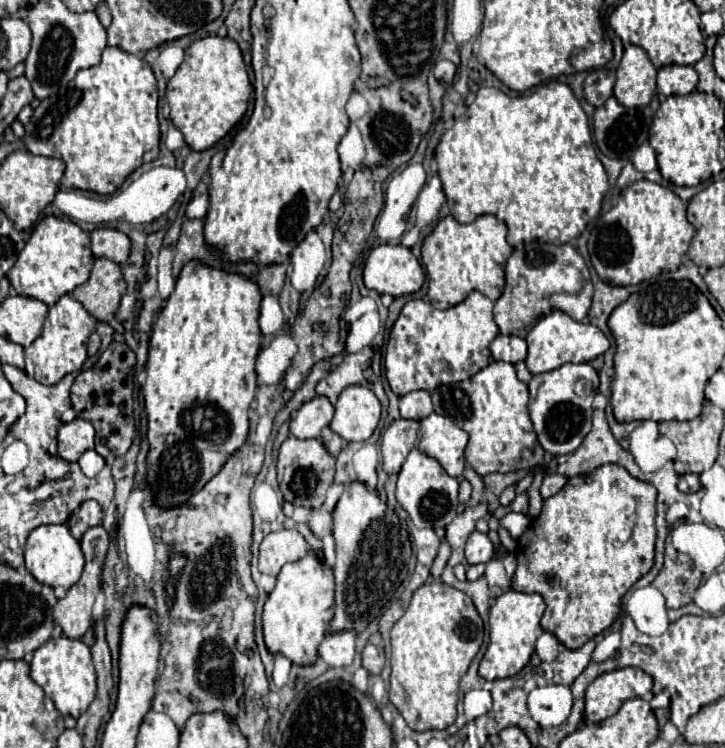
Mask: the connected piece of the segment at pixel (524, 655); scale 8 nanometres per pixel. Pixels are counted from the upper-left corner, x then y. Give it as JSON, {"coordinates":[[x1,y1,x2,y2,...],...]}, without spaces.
{"coordinates":[[517,590,503,592,489,610,491,644,479,664,479,676,483,676,485,680,511,678,521,668,525,668,535,650,535,640,543,632,539,626,543,612,545,612,545,602,539,594,525,594,525,592,517,592]]}

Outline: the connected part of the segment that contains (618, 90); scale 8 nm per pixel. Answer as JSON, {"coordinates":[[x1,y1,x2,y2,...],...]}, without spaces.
{"coordinates":[[629,46,617,66,617,82,613,96,627,108,649,104,655,94,657,70,639,46]]}

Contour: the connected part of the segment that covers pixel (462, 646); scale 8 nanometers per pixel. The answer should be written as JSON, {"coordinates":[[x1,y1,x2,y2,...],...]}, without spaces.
{"coordinates":[[423,584,413,592,405,614,391,630,391,688,389,700,409,728,423,732,455,722,459,680,483,642,483,620,473,600,447,584]]}

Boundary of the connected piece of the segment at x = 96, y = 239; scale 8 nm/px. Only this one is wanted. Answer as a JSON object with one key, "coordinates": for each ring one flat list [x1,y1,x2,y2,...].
{"coordinates":[[95,228,91,232,91,252,95,258,109,258,115,264,123,264,129,256,129,238,113,228]]}

